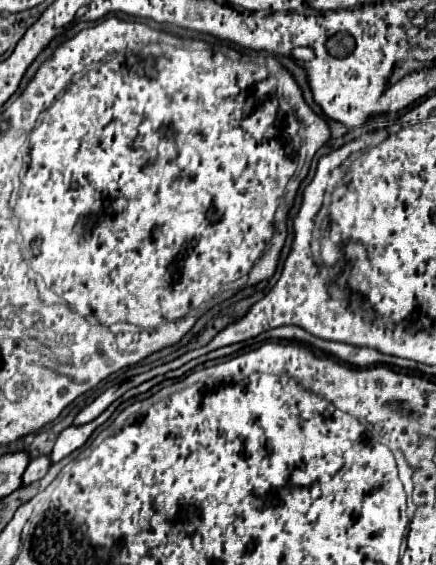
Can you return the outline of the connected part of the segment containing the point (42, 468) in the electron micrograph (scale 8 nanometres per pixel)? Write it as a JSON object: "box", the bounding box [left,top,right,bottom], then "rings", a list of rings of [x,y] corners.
{"box":[21,455,49,485],"rings":[[[41,455],[35,461],[29,463],[29,467],[25,469],[23,477],[21,477],[21,485],[31,485],[35,481],[39,481],[49,469],[49,455]]]}

